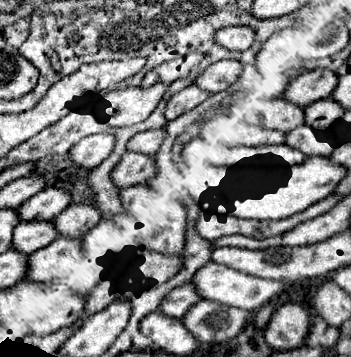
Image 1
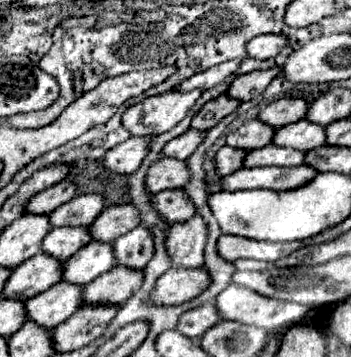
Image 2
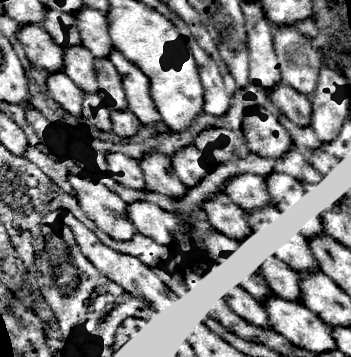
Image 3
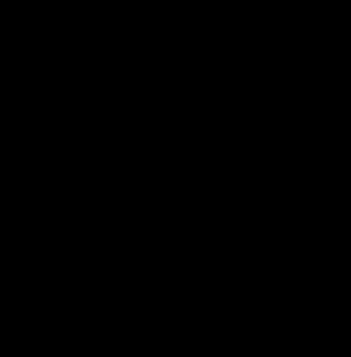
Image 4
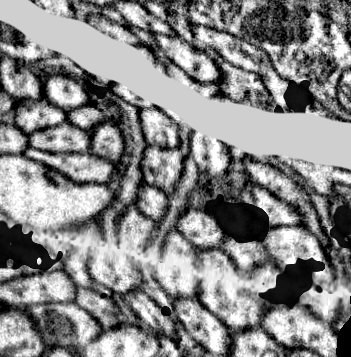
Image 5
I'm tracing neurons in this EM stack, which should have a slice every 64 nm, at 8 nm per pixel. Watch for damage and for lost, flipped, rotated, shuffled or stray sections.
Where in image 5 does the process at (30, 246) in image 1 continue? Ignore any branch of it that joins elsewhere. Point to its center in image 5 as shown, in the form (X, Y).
(247, 254)

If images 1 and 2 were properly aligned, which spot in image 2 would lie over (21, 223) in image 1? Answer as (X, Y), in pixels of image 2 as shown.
(43, 235)

